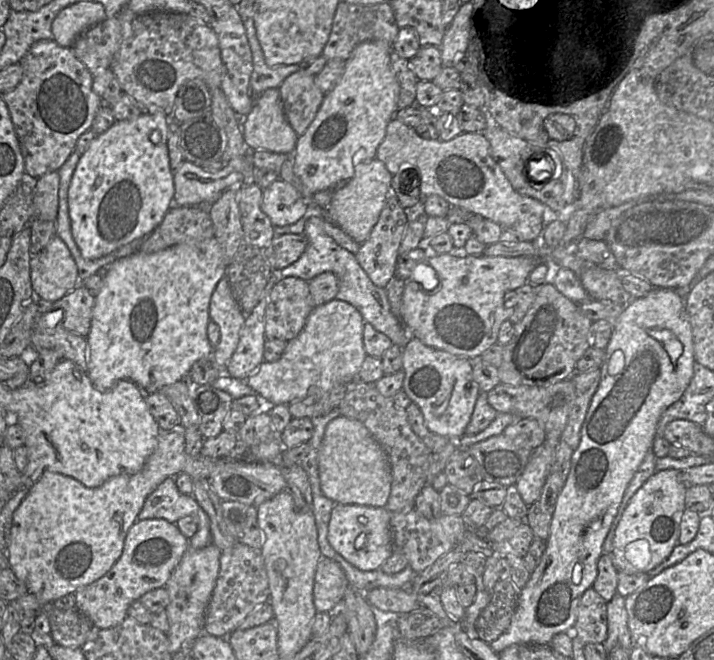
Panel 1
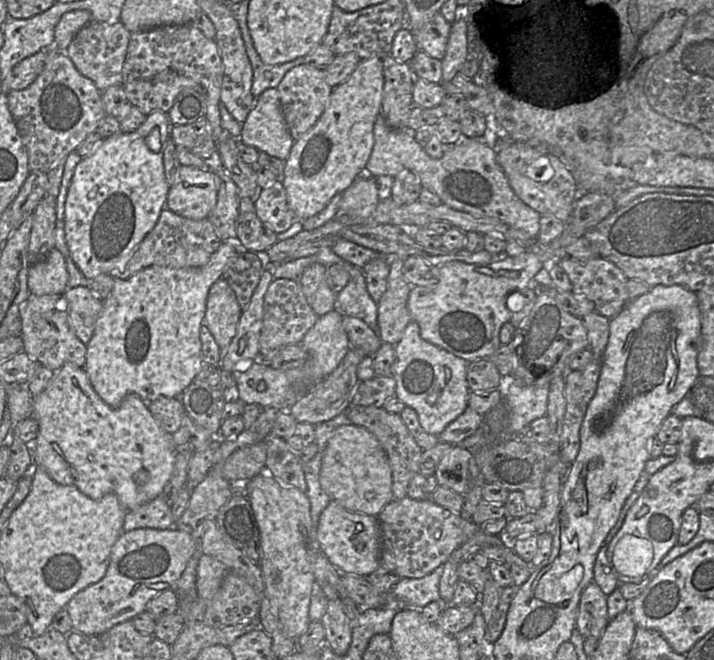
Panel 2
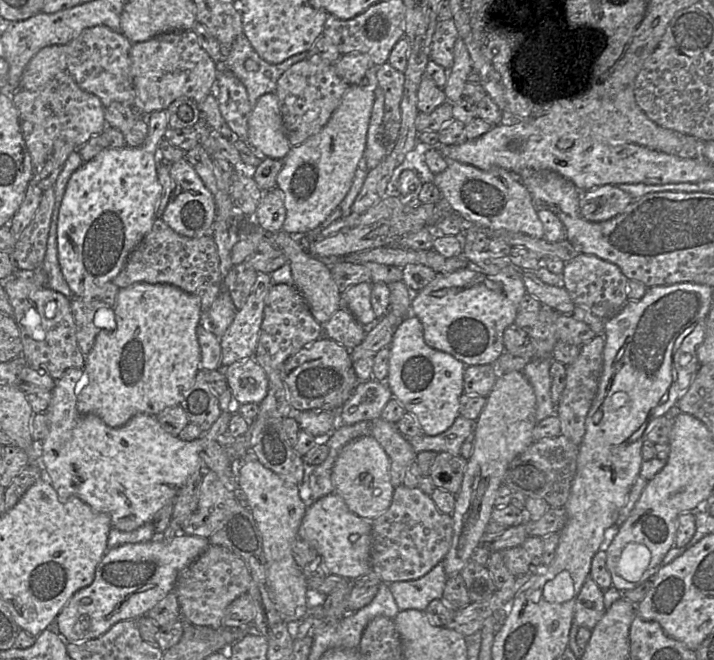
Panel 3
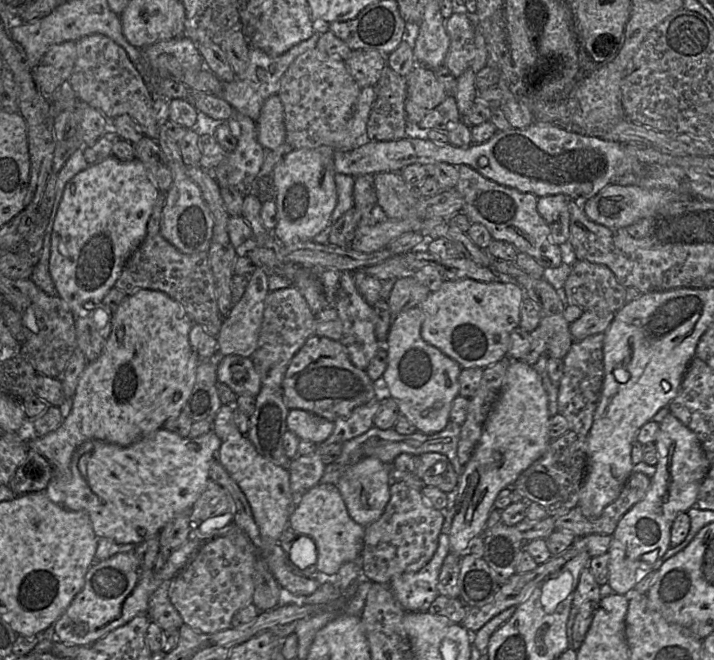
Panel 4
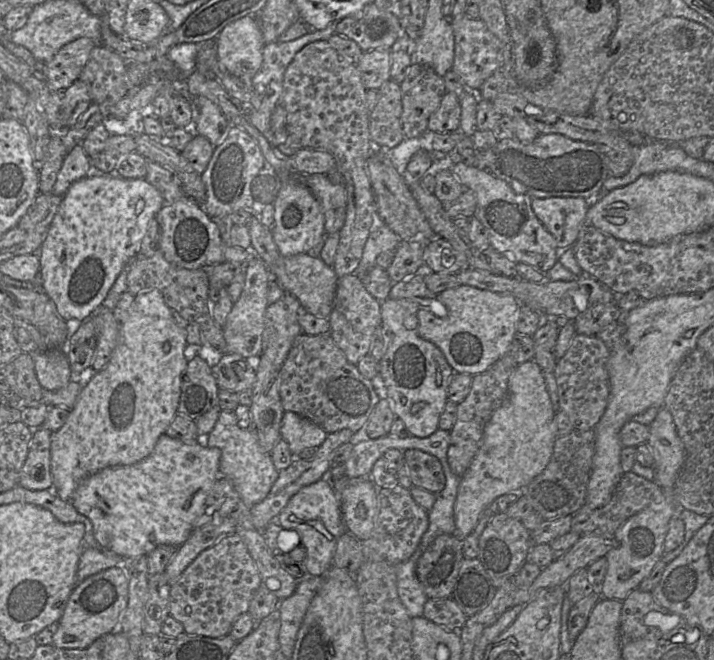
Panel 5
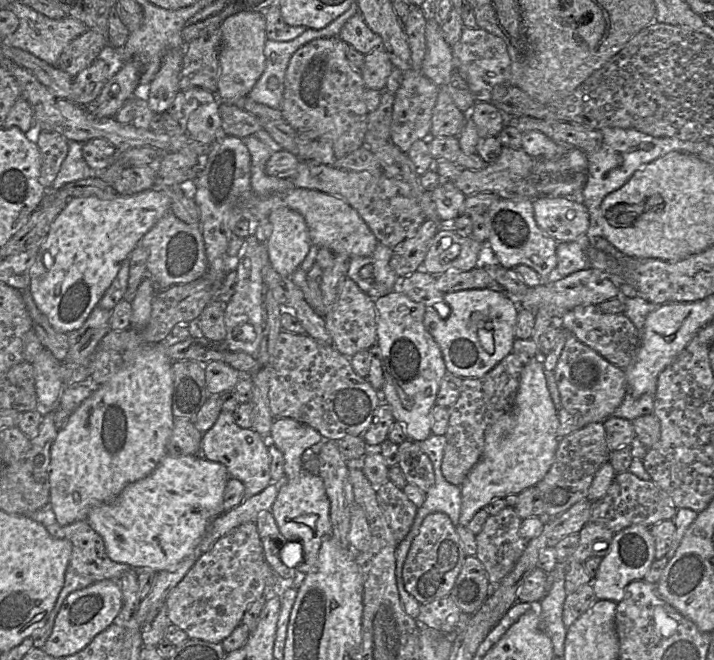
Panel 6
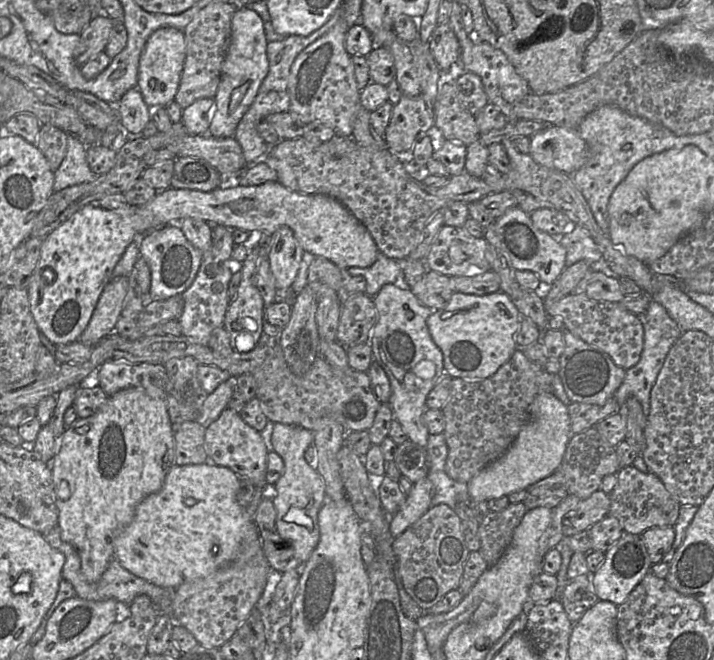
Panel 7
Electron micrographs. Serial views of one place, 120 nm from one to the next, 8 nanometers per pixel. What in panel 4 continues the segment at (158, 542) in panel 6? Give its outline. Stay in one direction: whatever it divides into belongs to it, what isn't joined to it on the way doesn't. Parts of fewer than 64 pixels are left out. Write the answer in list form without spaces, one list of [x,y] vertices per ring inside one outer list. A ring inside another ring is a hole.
[[[162,428],[126,447],[89,440],[74,452],[70,469],[66,472],[53,469],[53,475],[57,488],[63,493],[63,506],[71,511],[86,512],[98,538],[138,545],[159,533],[176,515],[191,510],[210,479],[210,465],[217,458],[220,445],[221,440],[213,430],[196,438],[182,438]]]

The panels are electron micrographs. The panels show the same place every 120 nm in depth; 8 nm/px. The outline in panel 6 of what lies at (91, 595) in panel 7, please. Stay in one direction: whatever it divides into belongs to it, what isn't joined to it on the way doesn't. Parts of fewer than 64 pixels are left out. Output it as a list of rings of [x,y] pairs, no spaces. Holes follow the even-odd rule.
[[[50,505],[37,510],[29,515],[31,519],[42,524],[48,533],[57,539],[66,539],[72,543],[72,554],[69,566],[72,567],[78,574],[90,577],[94,582],[102,580],[119,579],[131,569],[130,566],[112,561],[107,555],[104,541],[101,536],[91,527],[88,520],[75,521],[69,525],[61,526],[57,522],[55,513]]]

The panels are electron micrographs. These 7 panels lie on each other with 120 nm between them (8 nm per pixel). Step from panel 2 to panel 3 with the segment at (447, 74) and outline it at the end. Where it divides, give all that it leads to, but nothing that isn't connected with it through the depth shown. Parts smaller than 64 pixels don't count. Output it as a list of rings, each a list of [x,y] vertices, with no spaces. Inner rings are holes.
[[[460,37],[455,41],[453,55],[454,61],[448,71],[444,93],[447,97],[447,101],[456,103],[463,98],[463,88],[467,82],[467,76],[473,69],[469,52]]]

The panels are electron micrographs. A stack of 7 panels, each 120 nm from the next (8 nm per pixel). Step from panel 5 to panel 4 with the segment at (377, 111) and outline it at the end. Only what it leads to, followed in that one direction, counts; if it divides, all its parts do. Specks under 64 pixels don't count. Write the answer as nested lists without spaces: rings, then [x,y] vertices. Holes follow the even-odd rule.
[[[385,65],[378,82],[373,88],[375,93],[375,101],[372,105],[366,127],[366,137],[368,141],[394,141],[405,138],[406,77],[401,77]]]

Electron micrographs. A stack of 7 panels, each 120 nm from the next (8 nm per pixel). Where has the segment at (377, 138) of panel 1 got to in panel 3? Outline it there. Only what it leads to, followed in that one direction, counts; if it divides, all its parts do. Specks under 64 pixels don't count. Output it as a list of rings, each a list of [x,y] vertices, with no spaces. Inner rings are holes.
[[[377,67],[367,70],[358,85],[350,85],[340,105],[317,134],[291,147],[277,175],[276,187],[284,193],[286,219],[282,230],[288,234],[306,233],[319,226],[348,194],[359,162],[364,156],[367,132],[375,100]]]

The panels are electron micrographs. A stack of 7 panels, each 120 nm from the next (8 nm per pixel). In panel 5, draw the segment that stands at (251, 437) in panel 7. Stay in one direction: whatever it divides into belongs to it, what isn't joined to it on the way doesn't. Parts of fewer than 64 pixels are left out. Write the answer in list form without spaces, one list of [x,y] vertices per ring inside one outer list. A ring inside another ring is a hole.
[[[234,411],[220,412],[208,436],[207,446],[220,449],[220,475],[232,482],[241,502],[248,509],[265,499],[278,479],[279,471],[275,468],[270,453],[260,446],[256,434],[251,429],[241,429],[238,426]]]

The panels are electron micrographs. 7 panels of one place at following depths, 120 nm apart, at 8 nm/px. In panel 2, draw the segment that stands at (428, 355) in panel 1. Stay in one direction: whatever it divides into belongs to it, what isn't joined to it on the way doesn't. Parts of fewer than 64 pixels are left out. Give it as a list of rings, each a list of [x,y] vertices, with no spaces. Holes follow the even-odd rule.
[[[413,320],[407,324],[394,348],[392,376],[396,381],[395,395],[416,411],[420,425],[427,433],[439,435],[468,407],[470,390],[466,375],[470,362],[422,339],[420,327]]]

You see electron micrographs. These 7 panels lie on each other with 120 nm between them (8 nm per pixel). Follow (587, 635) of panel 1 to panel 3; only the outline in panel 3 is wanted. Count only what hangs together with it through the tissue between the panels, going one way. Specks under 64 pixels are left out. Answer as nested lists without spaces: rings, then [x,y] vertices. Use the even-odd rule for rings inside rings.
[[[588,576],[574,606],[573,619],[579,627],[593,630],[601,620],[606,611],[603,593],[604,590],[595,583],[591,576]]]

